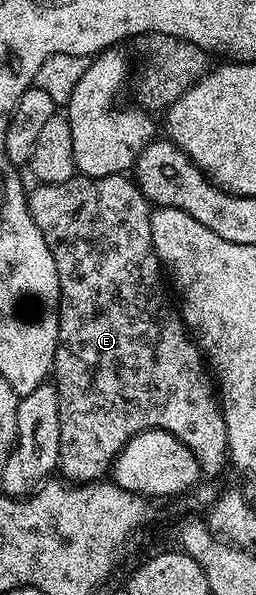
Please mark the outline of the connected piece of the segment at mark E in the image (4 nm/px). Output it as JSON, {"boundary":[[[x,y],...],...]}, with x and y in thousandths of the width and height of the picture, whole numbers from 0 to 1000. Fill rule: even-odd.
{"boundary":[[[434,292],[430,296],[398,296],[395,299],[336,299],[324,296],[289,296],[273,303],[258,303],[242,309],[195,309],[176,313],[168,309],[129,311],[109,326],[109,355],[133,370],[133,376],[148,376],[148,390],[164,390],[164,397],[180,403],[180,410],[195,417],[195,424],[211,430],[211,450],[227,450],[227,477],[234,479],[234,550],[227,551],[227,571],[219,573],[219,597],[203,607],[199,634],[211,637],[219,652],[219,664],[227,666],[227,706],[234,708],[234,780],[227,785],[230,795],[246,798],[262,808],[285,813],[320,810],[387,810],[434,792],[441,776],[477,760],[484,748],[500,745],[531,729],[551,729],[563,723],[645,723],[676,729],[711,746],[727,746],[727,753],[742,753],[750,765],[773,773],[781,782],[785,798],[813,800],[813,797],[859,797],[898,783],[898,771],[891,768],[891,721],[883,719],[883,706],[875,696],[859,689],[859,672],[852,667],[848,650],[836,647],[832,630],[820,627],[816,617],[805,613],[805,603],[781,593],[781,583],[766,580],[746,561],[734,560],[719,536],[703,533],[684,519],[672,521],[641,509],[641,494],[625,489],[625,461],[633,467],[633,442],[625,434],[602,424],[594,415],[594,398],[586,397],[586,341],[563,331],[563,324],[531,314],[527,304],[512,297],[484,292]]]}

